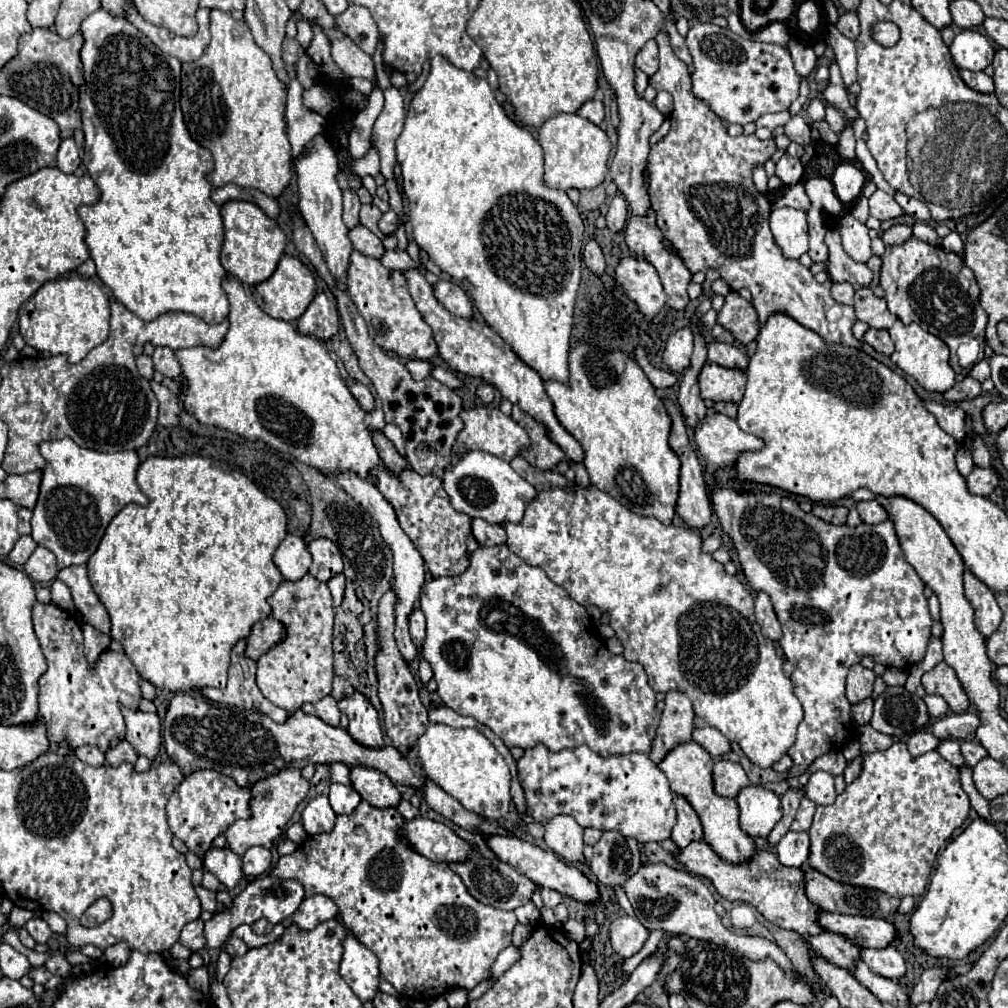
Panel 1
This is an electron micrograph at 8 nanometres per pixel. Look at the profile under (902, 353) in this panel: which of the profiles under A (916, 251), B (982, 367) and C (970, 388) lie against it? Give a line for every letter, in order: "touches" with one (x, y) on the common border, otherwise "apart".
A: touches (935, 336)
B: apart
C: touches (950, 388)

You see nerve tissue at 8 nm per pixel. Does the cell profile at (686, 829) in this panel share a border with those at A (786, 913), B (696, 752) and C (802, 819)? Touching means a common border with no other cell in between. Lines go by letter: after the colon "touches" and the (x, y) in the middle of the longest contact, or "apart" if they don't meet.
A: touches (689, 843)
B: touches (693, 810)
C: apart

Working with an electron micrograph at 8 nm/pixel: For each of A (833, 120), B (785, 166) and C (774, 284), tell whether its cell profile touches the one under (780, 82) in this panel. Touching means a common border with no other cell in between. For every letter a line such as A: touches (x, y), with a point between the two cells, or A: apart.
A: apart
B: apart
C: touches (703, 100)

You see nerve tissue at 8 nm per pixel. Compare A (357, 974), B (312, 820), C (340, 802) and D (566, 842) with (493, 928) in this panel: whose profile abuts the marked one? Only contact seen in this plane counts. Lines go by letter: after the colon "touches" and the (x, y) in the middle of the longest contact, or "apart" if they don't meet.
A: touches (369, 950)
B: touches (325, 832)
C: touches (351, 811)
D: apart

